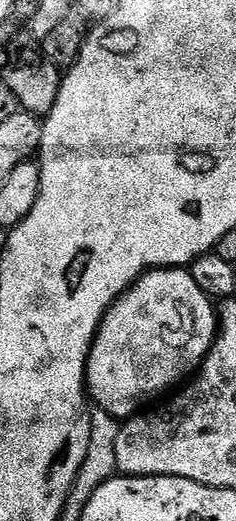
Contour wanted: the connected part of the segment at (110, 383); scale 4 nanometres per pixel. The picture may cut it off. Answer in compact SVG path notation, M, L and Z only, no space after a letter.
M187 269L149 270L141 274L109 306L100 327L96 329L96 337L92 339L92 347L88 350L88 365L84 368L87 397L91 401L93 398L99 409L117 420L127 420L141 413L142 408L151 403L148 402L151 398L159 399L163 390L171 391L179 387L199 367L208 354L215 331L213 303L194 282Z

